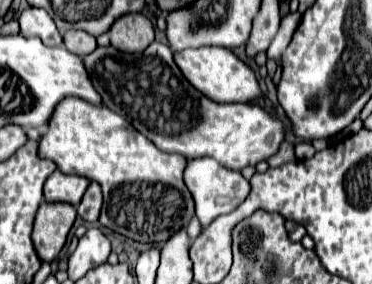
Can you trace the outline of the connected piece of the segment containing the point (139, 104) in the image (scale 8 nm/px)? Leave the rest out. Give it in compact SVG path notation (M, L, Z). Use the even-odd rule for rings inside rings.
M153 41L141 53L121 53L111 45L97 47L91 55L83 57L83 63L85 63L85 69L89 71L89 79L93 79L93 87L97 87L97 93L101 95L101 105L115 111L123 119L127 119L141 135L145 135L161 151L179 153L185 159L213 157L223 167L241 171L243 167L265 161L267 157L277 153L279 143L283 141L285 125L277 119L275 113L261 109L257 105L215 103L211 99L207 99L195 87L191 87L189 81L183 79L183 75L179 73L177 65L173 61L171 49L163 43Z

